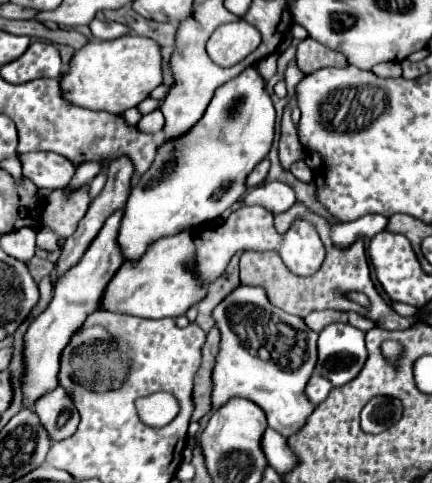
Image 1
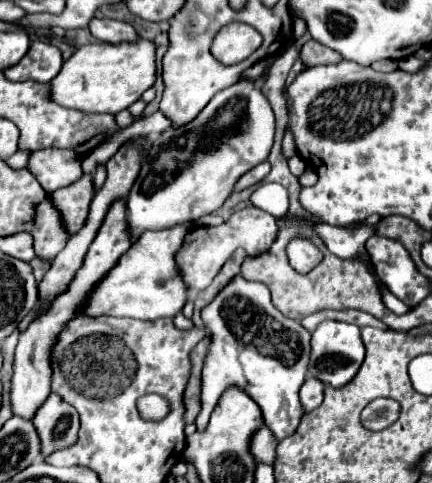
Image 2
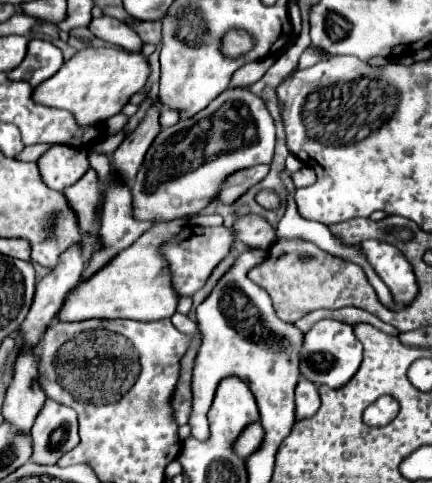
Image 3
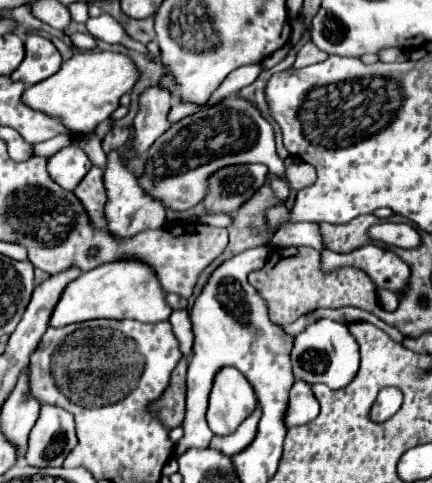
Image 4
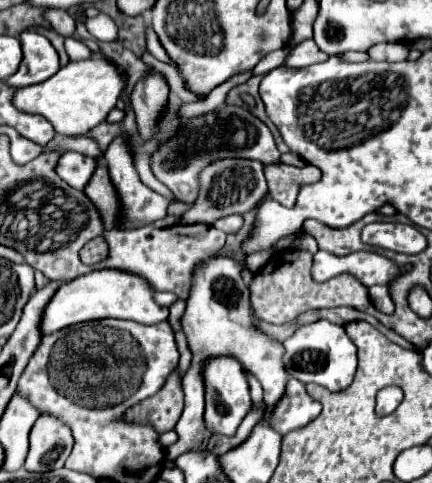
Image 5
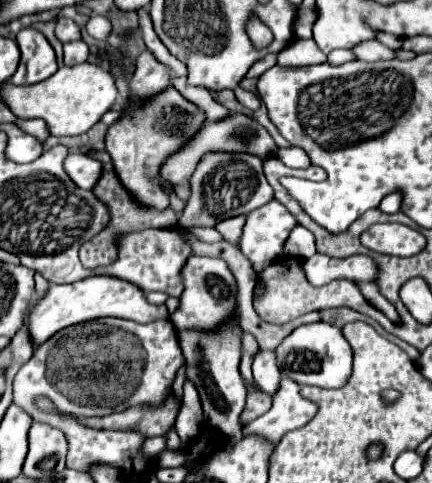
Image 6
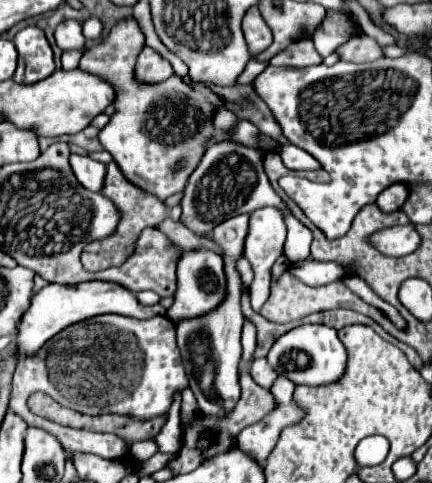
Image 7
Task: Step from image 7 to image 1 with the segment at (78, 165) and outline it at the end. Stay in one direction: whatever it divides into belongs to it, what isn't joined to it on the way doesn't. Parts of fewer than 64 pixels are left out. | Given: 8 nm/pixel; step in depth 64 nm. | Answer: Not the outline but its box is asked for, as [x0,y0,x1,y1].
[18,152,76,188]

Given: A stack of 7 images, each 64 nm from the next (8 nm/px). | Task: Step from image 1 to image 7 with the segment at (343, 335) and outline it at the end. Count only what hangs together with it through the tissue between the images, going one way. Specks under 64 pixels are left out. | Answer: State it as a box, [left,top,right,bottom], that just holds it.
[266,324,346,386]

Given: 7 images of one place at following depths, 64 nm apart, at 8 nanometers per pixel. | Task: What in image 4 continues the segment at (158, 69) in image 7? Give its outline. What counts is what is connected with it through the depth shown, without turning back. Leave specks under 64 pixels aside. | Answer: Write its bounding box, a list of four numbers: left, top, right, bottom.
[134,86,172,154]

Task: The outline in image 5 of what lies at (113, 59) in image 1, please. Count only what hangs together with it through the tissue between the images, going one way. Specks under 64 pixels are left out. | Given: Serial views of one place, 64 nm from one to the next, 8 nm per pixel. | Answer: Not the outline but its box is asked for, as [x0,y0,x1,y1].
[12,58,124,136]

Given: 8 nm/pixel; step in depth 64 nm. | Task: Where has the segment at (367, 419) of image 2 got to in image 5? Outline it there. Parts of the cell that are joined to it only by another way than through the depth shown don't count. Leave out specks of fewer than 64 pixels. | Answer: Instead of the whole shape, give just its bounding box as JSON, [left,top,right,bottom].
[376,386,402,416]

